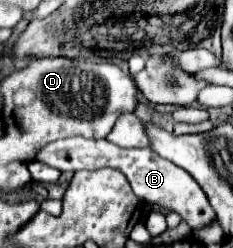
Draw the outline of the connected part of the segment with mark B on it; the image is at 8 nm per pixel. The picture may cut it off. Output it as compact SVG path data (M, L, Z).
M69 137L69 139L59 139L49 143L47 147L43 147L37 153L37 161L51 165L59 171L81 171L81 169L89 169L89 171L97 171L103 167L111 167L121 171L127 181L133 187L133 193L149 203L161 205L167 211L175 211L181 215L181 219L195 231L195 229L203 229L207 225L211 225L213 221L217 221L215 211L211 209L211 203L207 199L207 195L203 193L203 189L199 187L199 183L195 183L195 179L181 167L177 167L175 163L155 155L155 151L151 151L149 147L143 149L123 149L117 147L113 143L109 143L107 139L83 139L83 137Z

